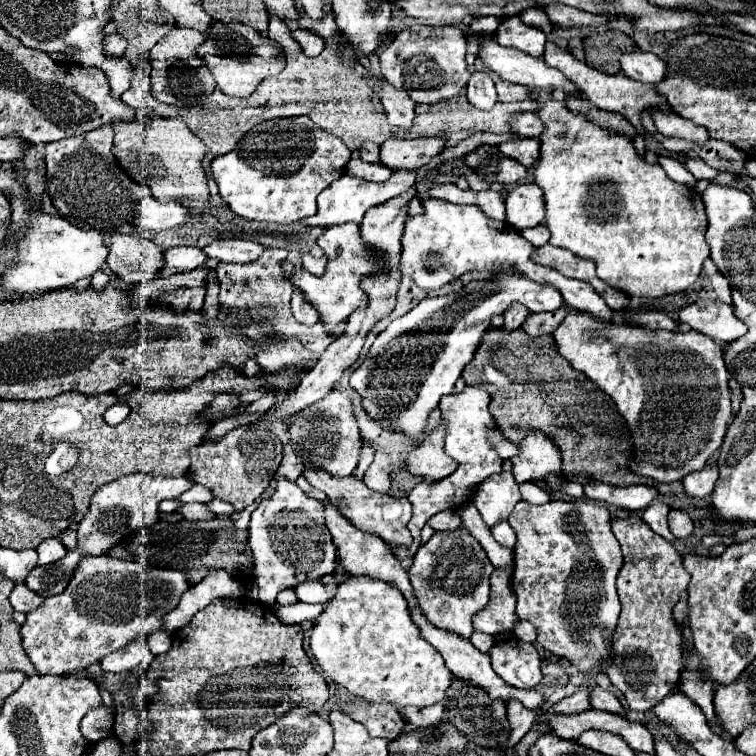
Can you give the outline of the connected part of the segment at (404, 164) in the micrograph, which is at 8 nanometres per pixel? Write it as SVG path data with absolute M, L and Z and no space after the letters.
M415 138L415 140L385 140L381 144L379 160L391 170L407 168L417 170L429 166L437 160L437 154L443 150L443 138Z

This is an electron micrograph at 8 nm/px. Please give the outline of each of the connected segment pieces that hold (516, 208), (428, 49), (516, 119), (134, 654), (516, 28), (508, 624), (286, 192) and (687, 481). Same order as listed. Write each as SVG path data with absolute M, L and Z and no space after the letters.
M517 184L505 196L507 222L515 230L539 226L543 220L543 192L537 184Z
M411 26L399 32L387 50L379 56L381 76L395 88L407 90L417 104L451 100L465 90L469 80L465 54L465 34L457 26Z
M533 112L523 114L511 114L509 118L509 132L523 136L523 138L537 138L543 130L541 120Z
M139 636L137 640L131 642L131 646L127 644L119 652L113 652L107 658L103 658L101 668L111 674L127 674L133 670L147 672L147 666L151 666L153 660L155 660L155 654L149 650L147 638Z
M511 16L505 18L497 32L497 42L505 48L517 48L523 50L525 54L533 56L533 58L541 58L543 56L543 48L545 48L545 34L539 28L527 26L521 22L519 16Z
M495 568L495 574L491 574L491 602L475 614L475 632L495 636L503 630L511 630L517 620L515 604L517 598L511 590L511 570Z
M309 116L259 122L235 150L215 156L211 172L221 198L241 218L291 224L317 212L315 198L345 172L351 150L341 138L313 124Z
M711 462L703 470L687 474L687 478L683 478L683 490L691 498L707 498L713 492L717 476L717 466Z

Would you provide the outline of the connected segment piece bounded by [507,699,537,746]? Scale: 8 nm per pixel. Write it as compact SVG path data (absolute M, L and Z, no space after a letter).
M513 699L507 702L507 718L511 724L511 736L509 736L507 746L517 744L525 736L525 732L533 726L533 722L537 720L535 714L531 714L531 710L523 708L522 704Z

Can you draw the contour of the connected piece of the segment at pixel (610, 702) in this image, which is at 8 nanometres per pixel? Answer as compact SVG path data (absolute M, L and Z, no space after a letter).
M599 686L589 688L589 702L591 702L591 706L597 708L597 710L607 710L607 712L615 712L615 714L623 714L623 716L625 716L623 706L621 706L619 700L613 696L613 692L603 690L603 688L599 688Z

